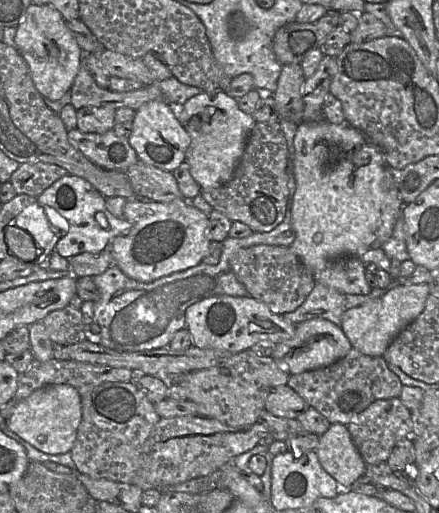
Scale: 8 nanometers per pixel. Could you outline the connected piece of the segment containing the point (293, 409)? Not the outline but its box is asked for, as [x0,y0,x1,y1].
[264,386,309,419]

